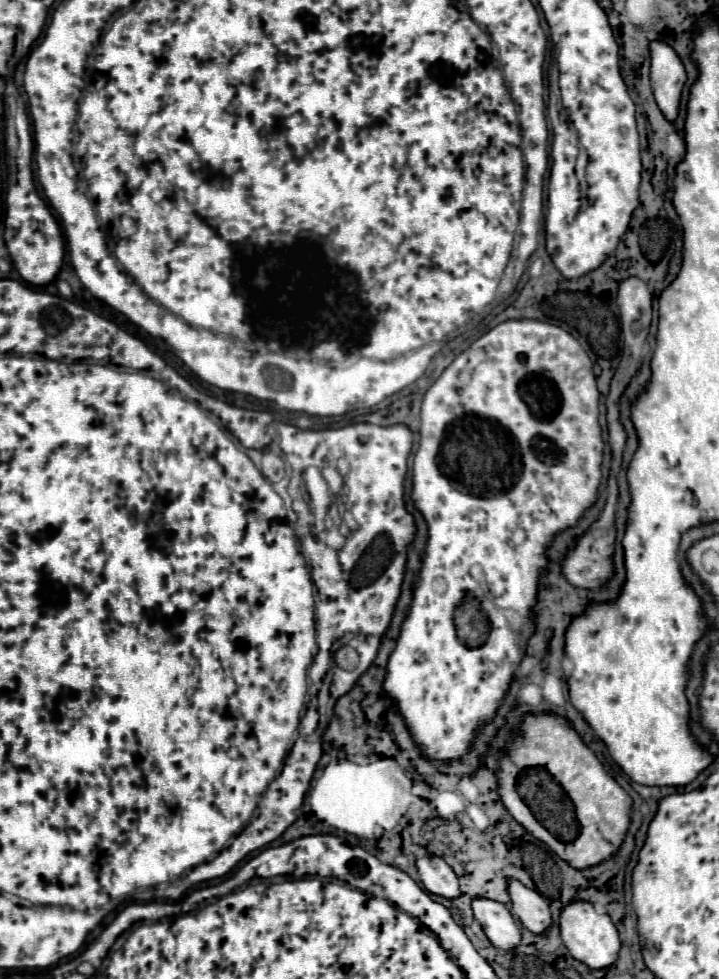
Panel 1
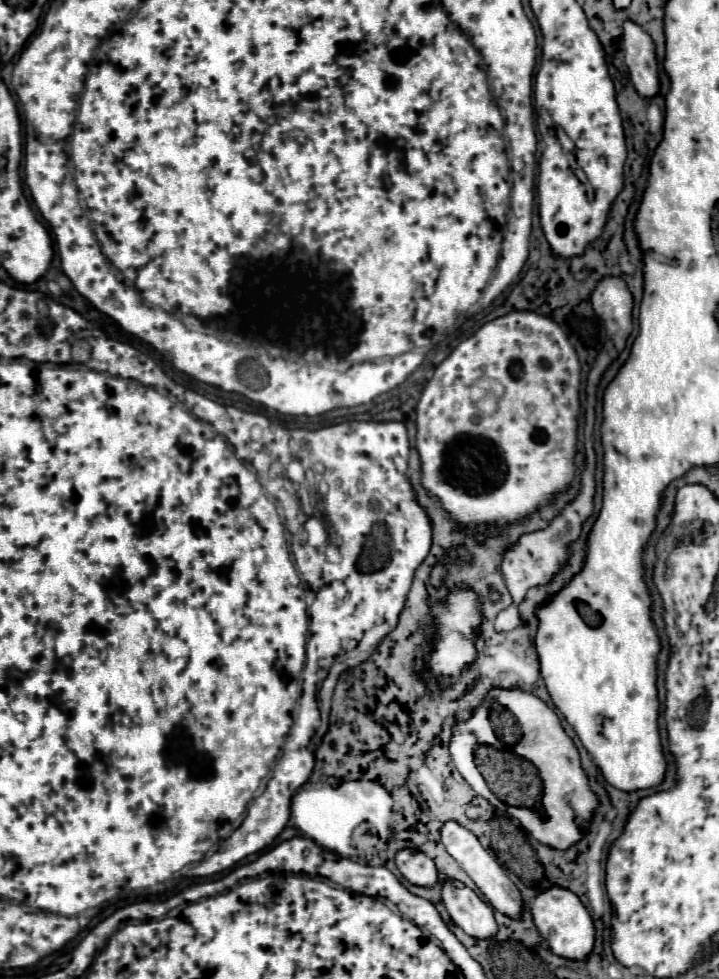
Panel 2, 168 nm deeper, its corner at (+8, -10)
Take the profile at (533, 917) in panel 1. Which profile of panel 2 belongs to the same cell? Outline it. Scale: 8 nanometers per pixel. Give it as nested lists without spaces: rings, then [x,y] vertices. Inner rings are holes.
[[[448,821],[442,827],[442,845],[460,863],[460,867],[472,877],[472,881],[476,883],[476,887],[486,895],[486,899],[490,901],[490,905],[496,911],[500,911],[502,915],[506,915],[510,919],[516,919],[516,921],[522,917],[524,901],[522,901],[522,895],[520,895],[518,887],[510,881],[510,877],[500,867],[500,863],[480,845],[480,841],[470,831],[466,831],[462,825],[458,825],[454,821]]]

